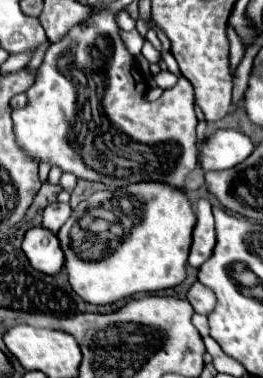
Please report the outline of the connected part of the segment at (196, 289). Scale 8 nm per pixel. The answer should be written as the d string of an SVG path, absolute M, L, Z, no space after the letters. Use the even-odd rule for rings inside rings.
M195 282L193 286L191 286L191 290L187 292L187 300L191 302L191 306L193 306L193 310L197 312L197 314L209 314L209 312L213 312L213 308L215 308L215 292L213 290L209 290L207 286L203 286L201 282Z

